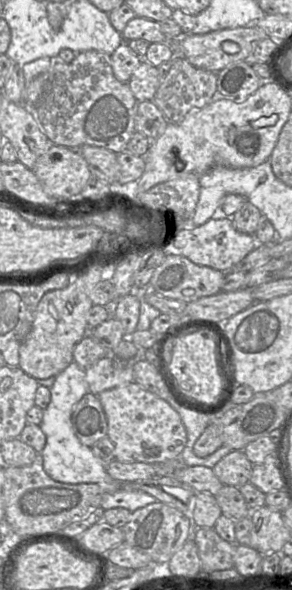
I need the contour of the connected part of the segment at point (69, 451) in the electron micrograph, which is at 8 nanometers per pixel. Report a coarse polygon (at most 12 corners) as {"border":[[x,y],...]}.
{"border":[[72,362],[55,377],[39,425],[44,471],[56,482],[98,484],[100,507],[134,512],[158,500],[120,489],[73,431],[89,392]]}

